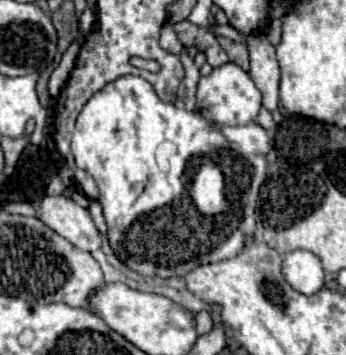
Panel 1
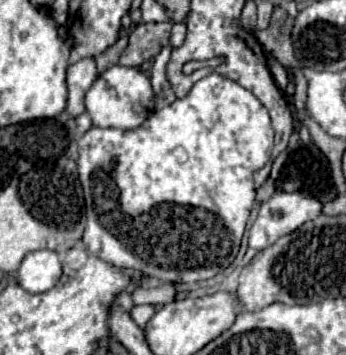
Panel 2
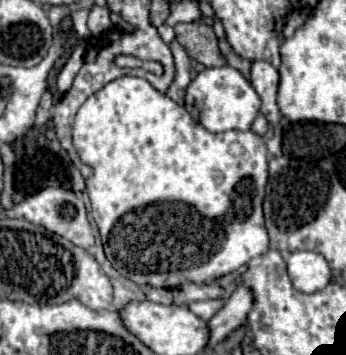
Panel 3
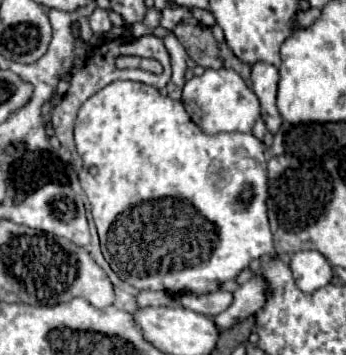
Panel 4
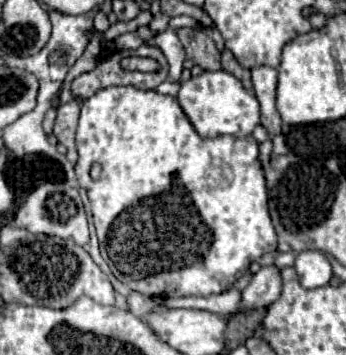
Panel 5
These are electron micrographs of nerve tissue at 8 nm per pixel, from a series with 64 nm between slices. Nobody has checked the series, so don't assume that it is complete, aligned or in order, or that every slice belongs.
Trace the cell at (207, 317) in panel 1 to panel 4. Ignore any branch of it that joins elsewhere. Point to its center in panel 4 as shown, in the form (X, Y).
(214, 304)

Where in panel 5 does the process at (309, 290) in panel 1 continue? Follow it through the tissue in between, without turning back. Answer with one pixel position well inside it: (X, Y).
(314, 269)

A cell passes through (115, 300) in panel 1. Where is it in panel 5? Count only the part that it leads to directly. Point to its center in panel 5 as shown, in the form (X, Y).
(200, 334)

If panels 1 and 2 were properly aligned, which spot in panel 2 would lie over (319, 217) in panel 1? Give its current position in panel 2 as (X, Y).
(26, 217)

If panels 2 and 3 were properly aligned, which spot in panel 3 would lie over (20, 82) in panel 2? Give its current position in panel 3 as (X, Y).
(325, 82)

